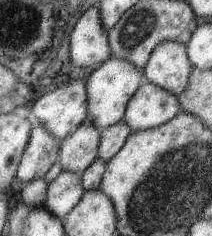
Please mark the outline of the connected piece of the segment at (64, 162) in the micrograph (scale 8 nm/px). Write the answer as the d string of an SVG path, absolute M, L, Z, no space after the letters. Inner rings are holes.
M90 122L80 123L59 143L58 161L63 170L81 173L98 157L99 129Z

